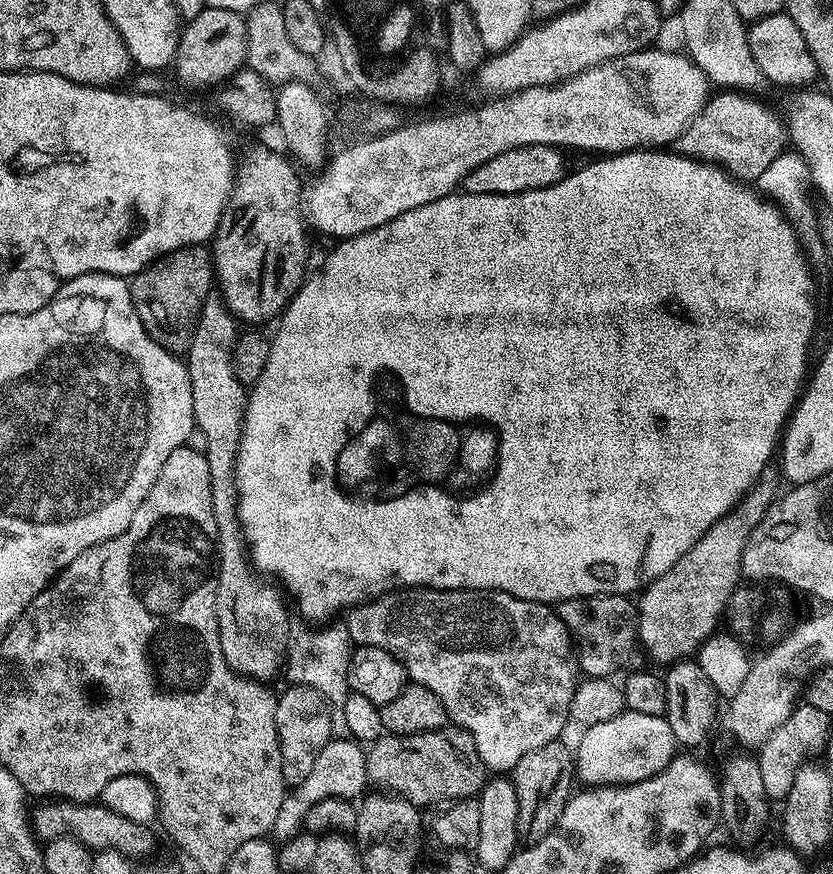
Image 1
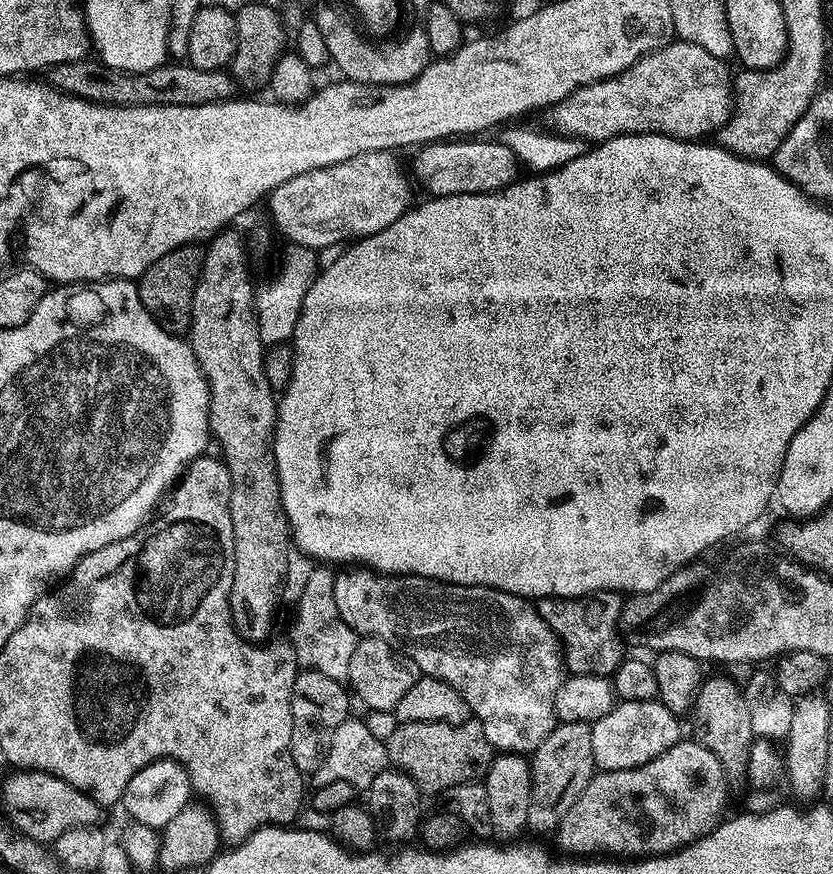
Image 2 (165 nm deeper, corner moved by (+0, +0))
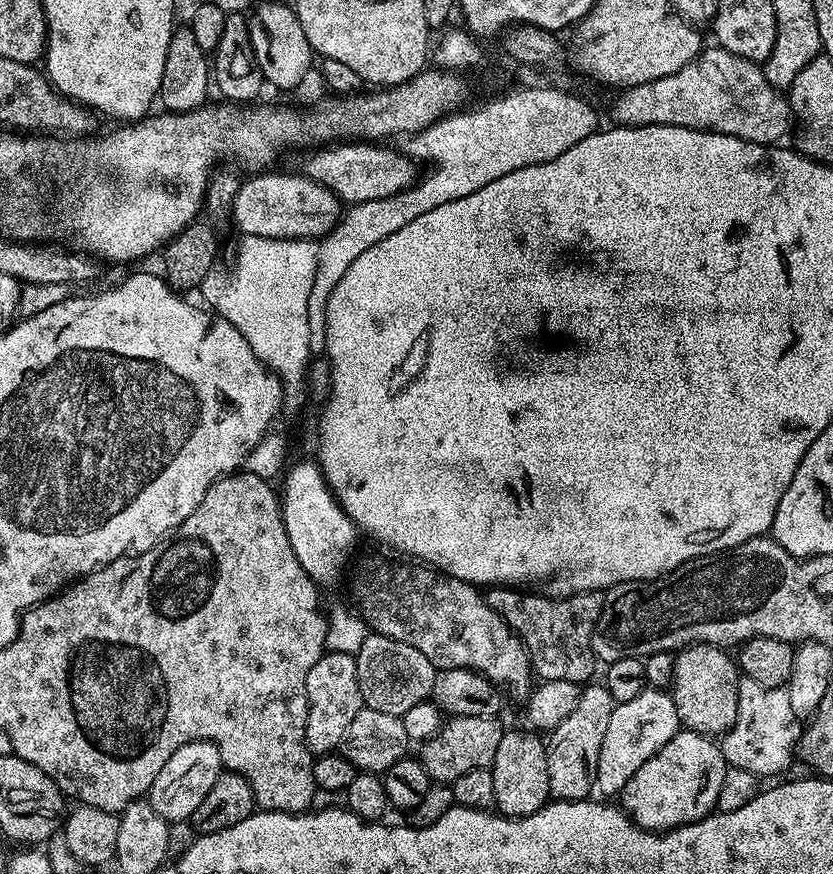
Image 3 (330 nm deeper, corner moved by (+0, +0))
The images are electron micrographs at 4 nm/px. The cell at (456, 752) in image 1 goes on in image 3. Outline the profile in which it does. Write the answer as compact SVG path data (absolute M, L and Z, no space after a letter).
M453 716L428 740L419 745L418 759L429 781L451 785L469 770L491 768L498 742L502 742L506 728L495 716Z

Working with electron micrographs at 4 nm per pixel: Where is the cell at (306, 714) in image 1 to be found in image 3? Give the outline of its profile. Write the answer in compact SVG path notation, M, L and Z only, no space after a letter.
M339 650L325 651L324 655L318 658L318 662L310 666L310 674L306 674L306 698L306 742L309 752L323 754L337 751L344 740L346 726L354 722L354 717L364 707L362 690L358 686L355 655Z

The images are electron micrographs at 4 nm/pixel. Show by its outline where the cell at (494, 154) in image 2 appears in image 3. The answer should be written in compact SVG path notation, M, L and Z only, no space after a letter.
M336 142L331 146L320 146L311 153L304 164L303 175L329 188L345 205L351 206L390 198L407 188L418 179L417 161L403 151L395 152L376 142Z

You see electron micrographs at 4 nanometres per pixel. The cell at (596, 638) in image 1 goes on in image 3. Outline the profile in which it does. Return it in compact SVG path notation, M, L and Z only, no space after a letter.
M492 586L487 589L488 605L511 626L513 632L524 641L528 658L532 661L533 673L541 681L561 680L583 685L593 679L592 671L598 661L592 655L592 631L604 609L604 597L600 592L579 592L573 596L549 596L532 590L517 590L512 586Z

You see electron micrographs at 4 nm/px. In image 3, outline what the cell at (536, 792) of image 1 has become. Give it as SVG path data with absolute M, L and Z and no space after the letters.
M589 683L581 687L578 704L570 710L570 715L562 718L559 726L547 733L546 774L550 774L550 793L555 799L582 800L595 789L598 754L602 754L602 734L606 734L613 707L610 690L603 683Z

